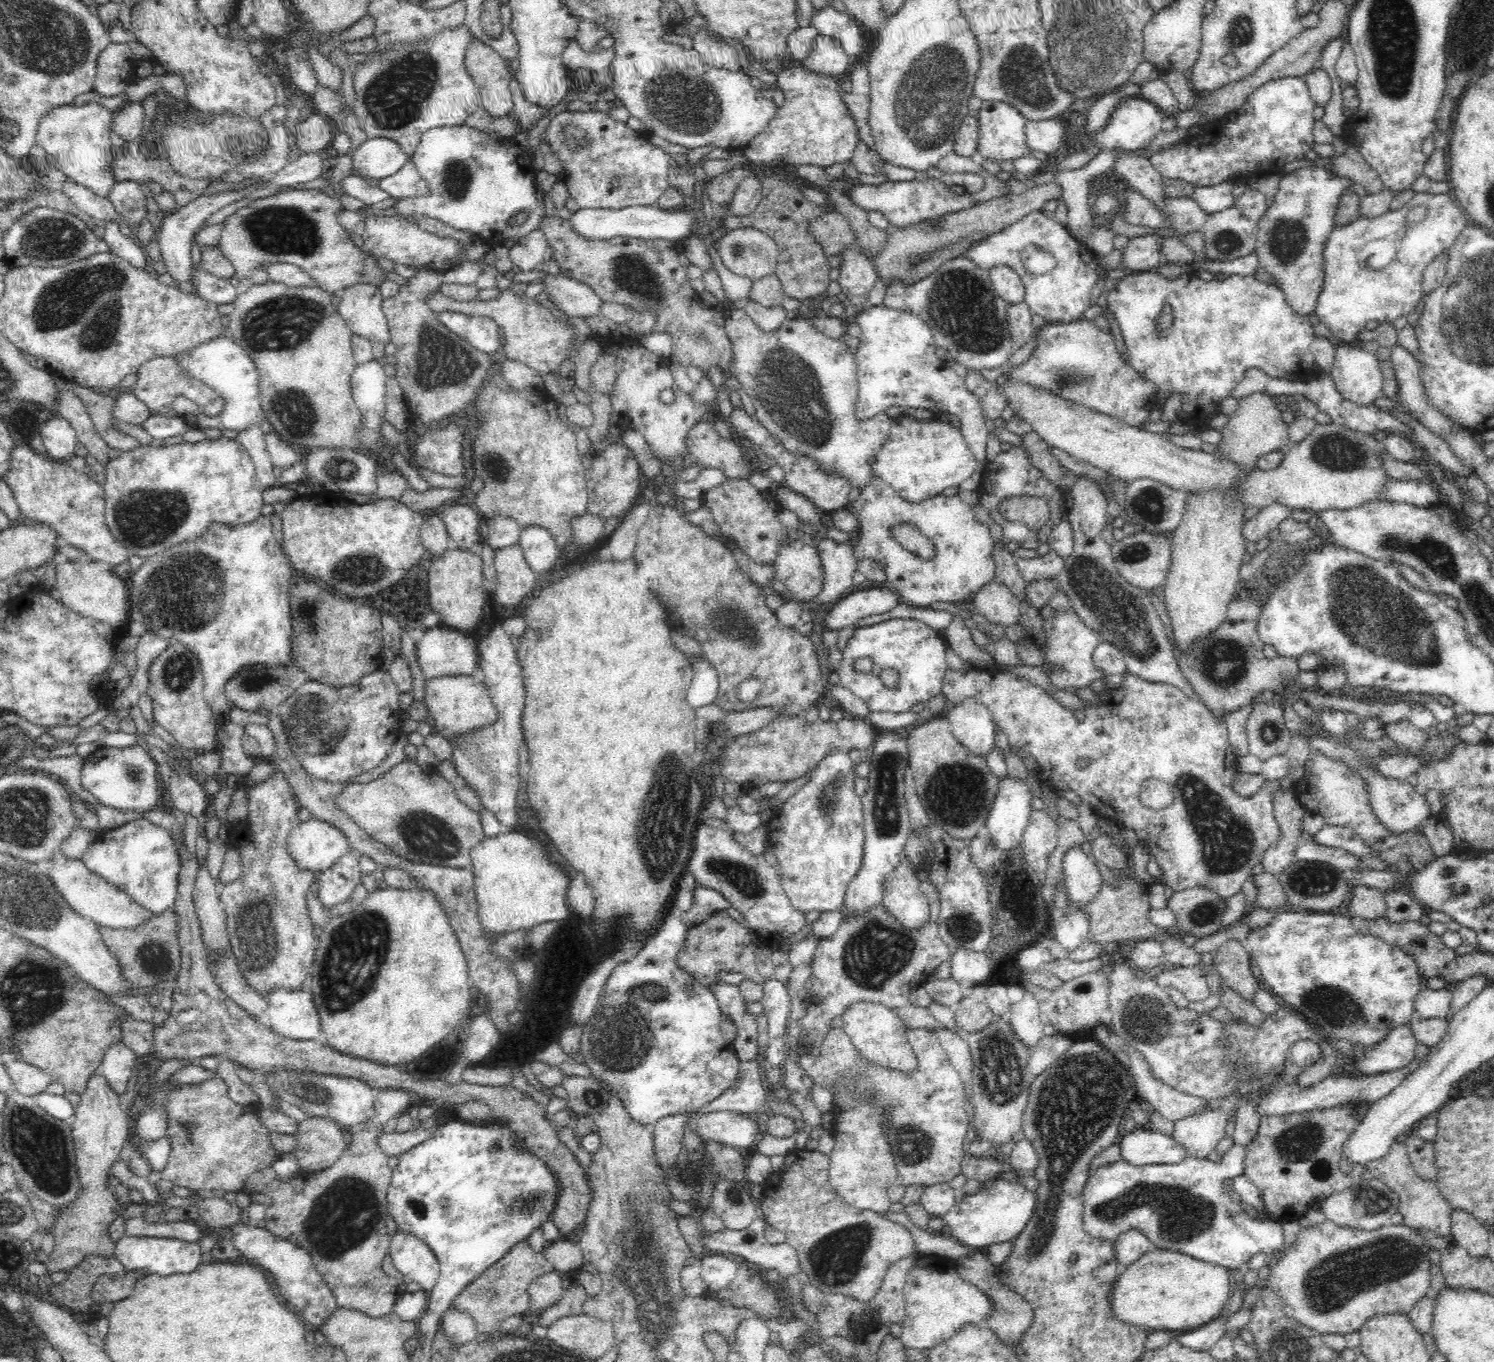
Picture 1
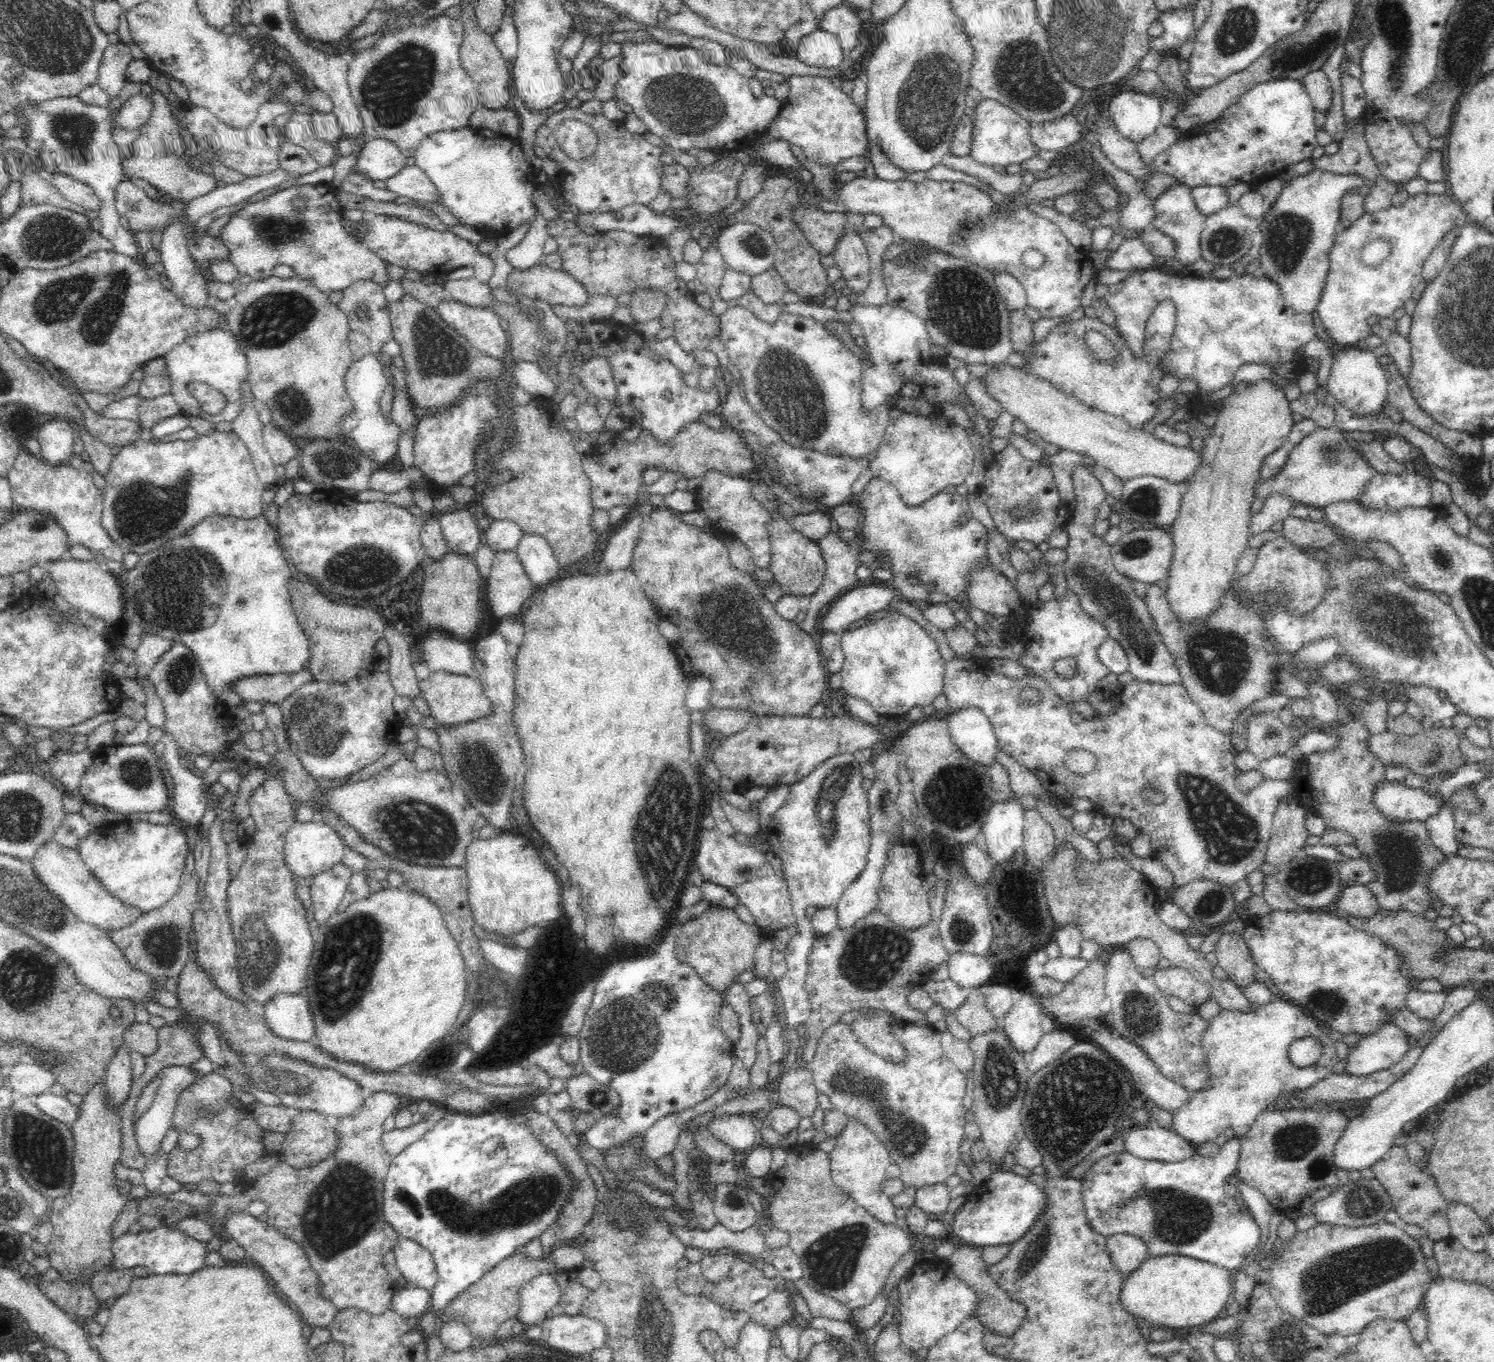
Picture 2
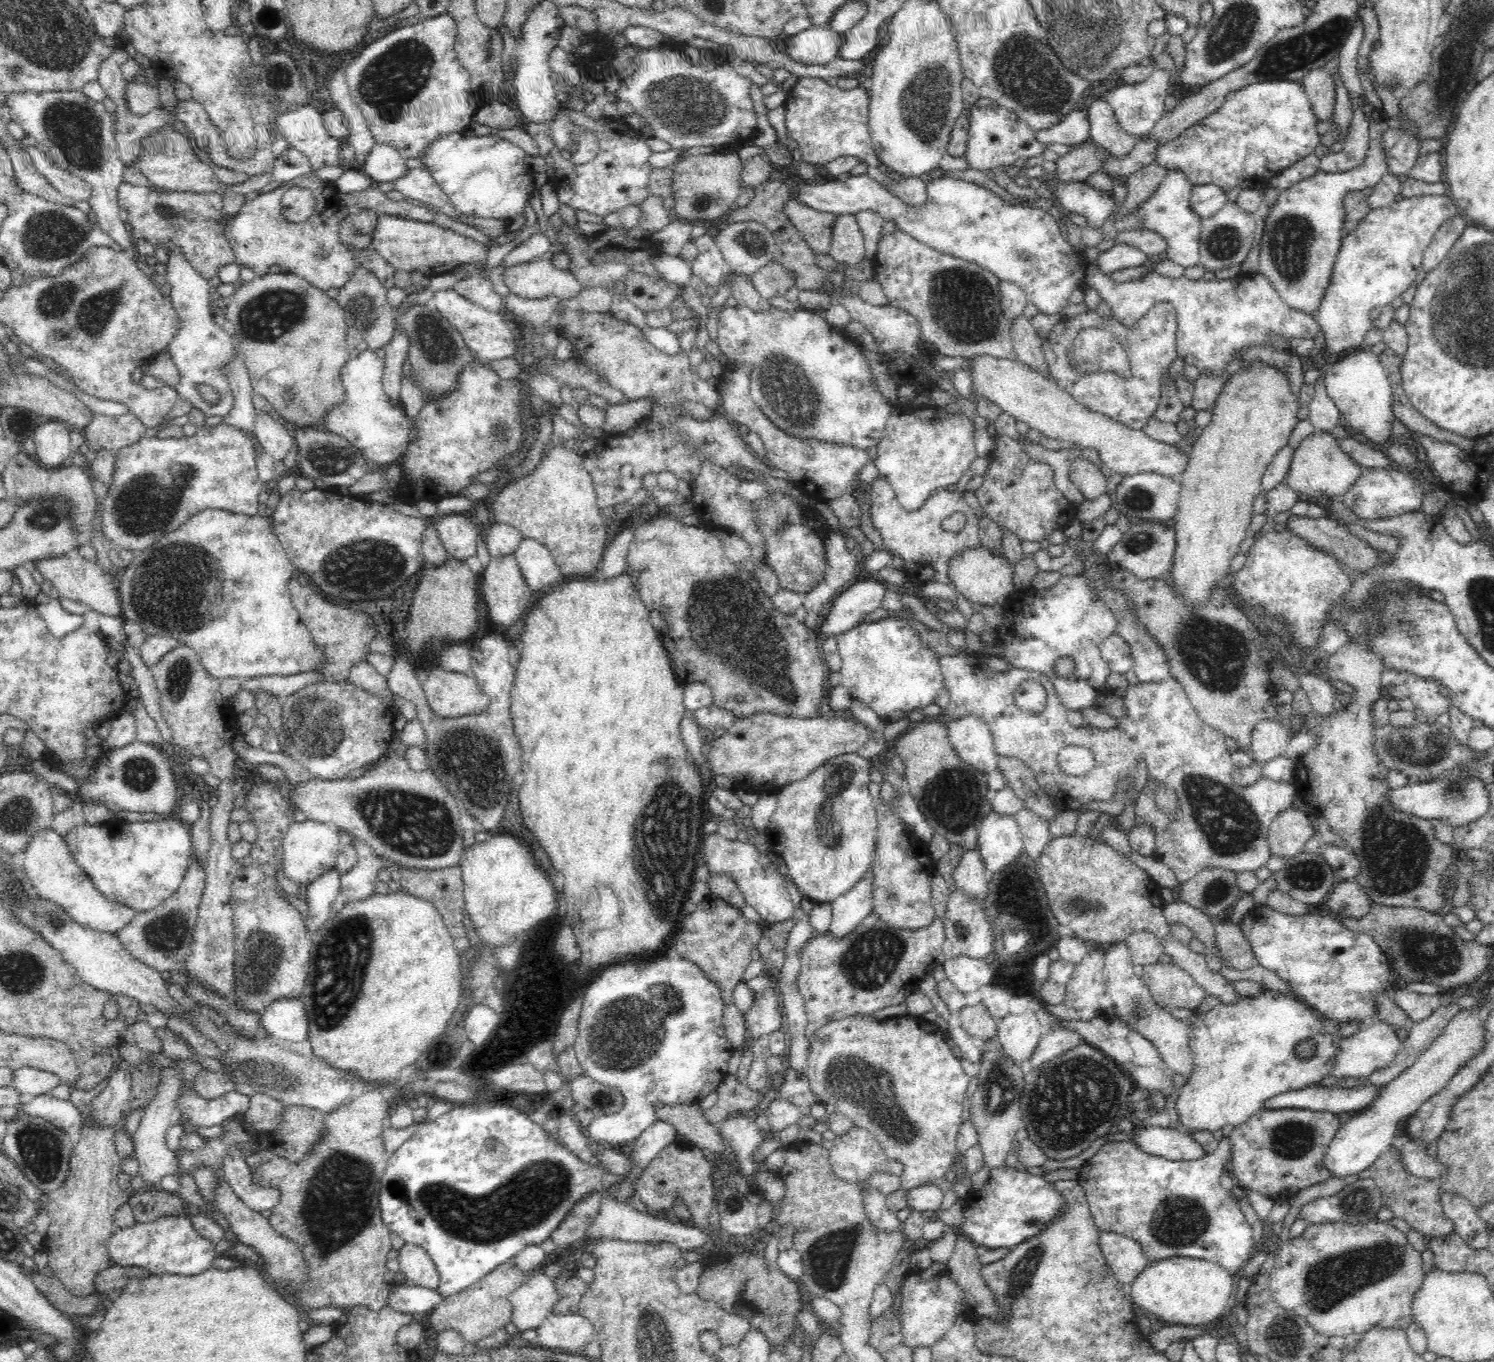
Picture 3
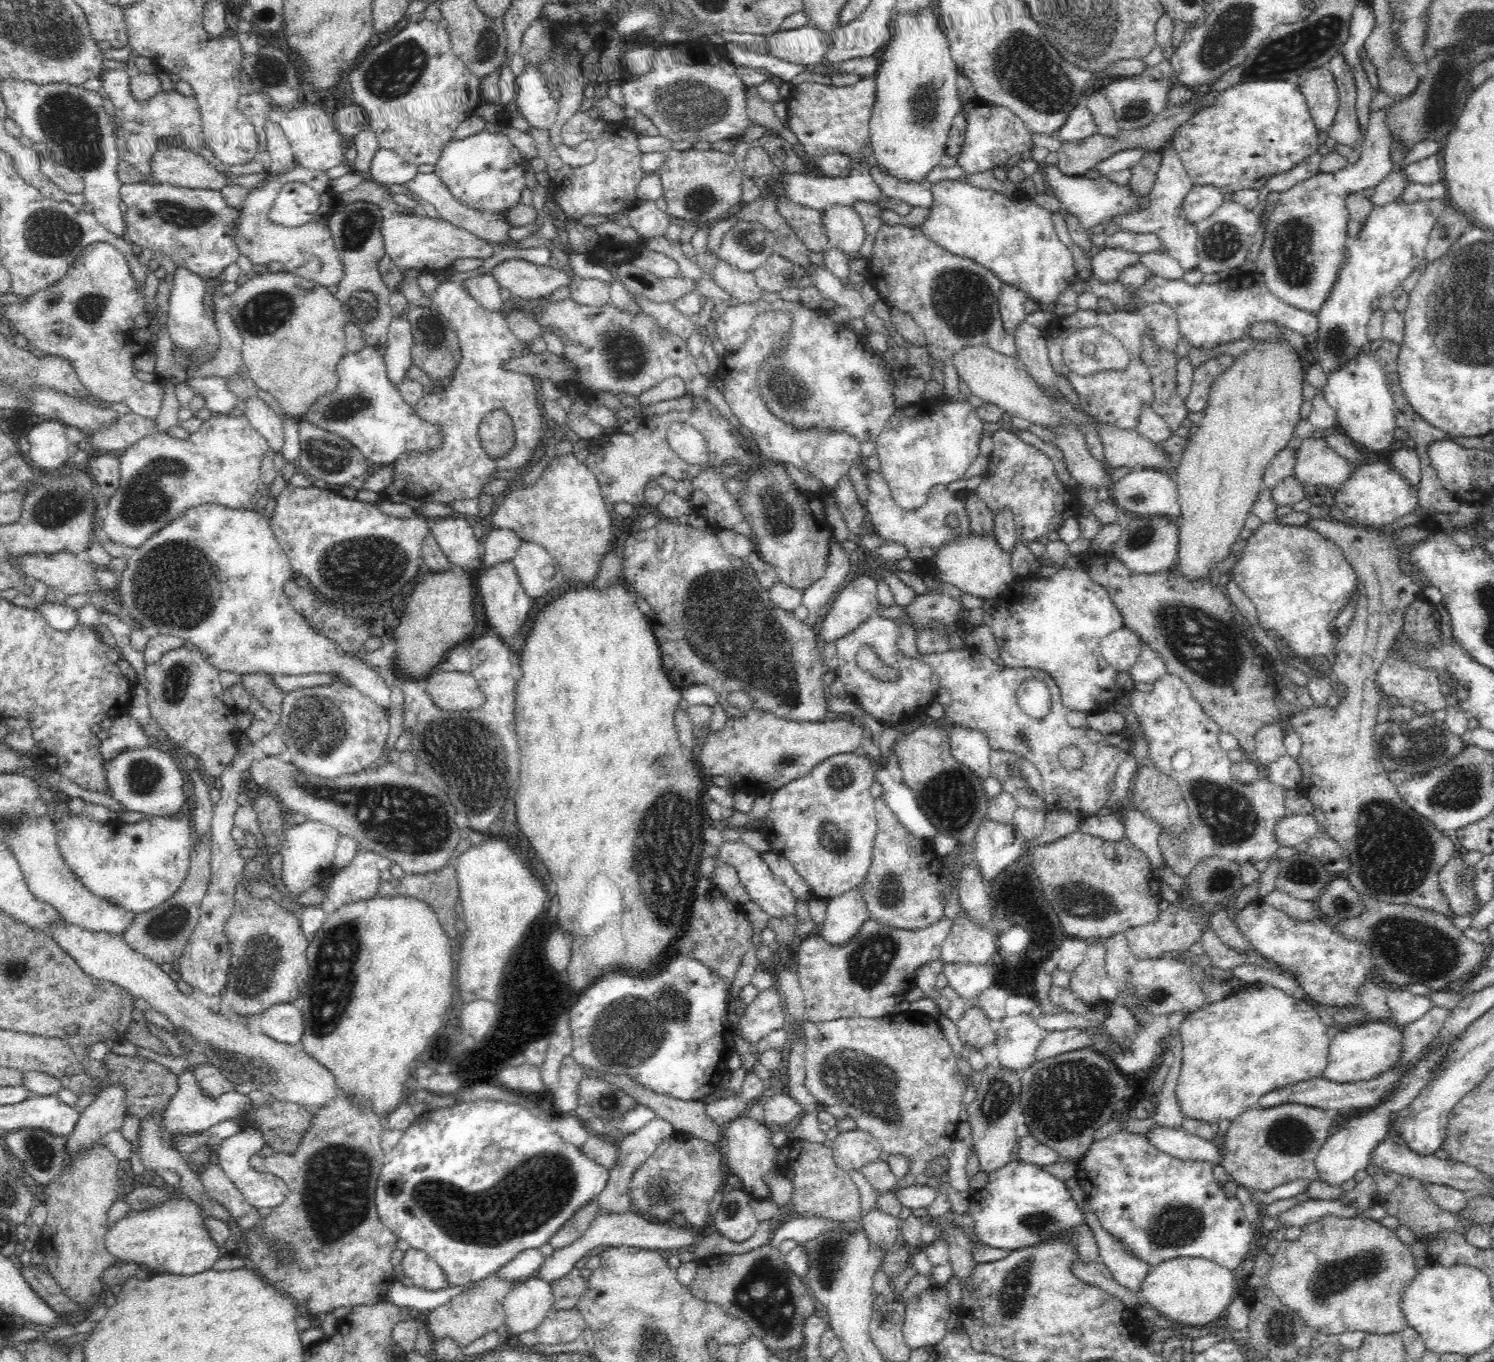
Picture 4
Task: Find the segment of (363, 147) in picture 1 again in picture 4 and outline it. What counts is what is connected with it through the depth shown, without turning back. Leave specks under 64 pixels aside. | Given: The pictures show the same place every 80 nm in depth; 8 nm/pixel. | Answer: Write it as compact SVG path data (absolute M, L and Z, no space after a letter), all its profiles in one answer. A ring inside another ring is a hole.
M380 147L376 154L373 154L366 176L384 185L405 185L416 176L417 172L417 165L404 160L396 151Z

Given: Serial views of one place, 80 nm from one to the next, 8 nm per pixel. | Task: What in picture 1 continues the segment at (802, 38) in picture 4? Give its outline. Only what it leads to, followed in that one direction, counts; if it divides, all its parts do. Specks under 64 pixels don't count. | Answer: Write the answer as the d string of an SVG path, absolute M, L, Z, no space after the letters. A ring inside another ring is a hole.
M818 34L812 42L812 52L800 63L808 71L842 79L849 70L850 59L832 37Z

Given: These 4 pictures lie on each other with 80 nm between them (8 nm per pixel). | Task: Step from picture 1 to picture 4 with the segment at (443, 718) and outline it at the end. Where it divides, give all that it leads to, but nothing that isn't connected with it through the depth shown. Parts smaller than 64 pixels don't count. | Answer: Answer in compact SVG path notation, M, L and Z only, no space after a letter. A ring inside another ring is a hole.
M433 670L425 681L425 691L433 703L446 712L478 710L486 702L478 681L471 673Z

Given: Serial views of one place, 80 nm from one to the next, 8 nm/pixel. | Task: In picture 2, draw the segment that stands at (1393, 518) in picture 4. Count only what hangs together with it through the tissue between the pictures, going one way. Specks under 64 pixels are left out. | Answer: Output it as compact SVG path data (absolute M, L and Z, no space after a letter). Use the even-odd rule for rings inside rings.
M1378 473L1372 478L1367 490L1358 496L1356 502L1364 507L1373 509L1396 510L1405 506L1428 507L1432 498L1431 482L1429 477L1420 474L1381 474Z

